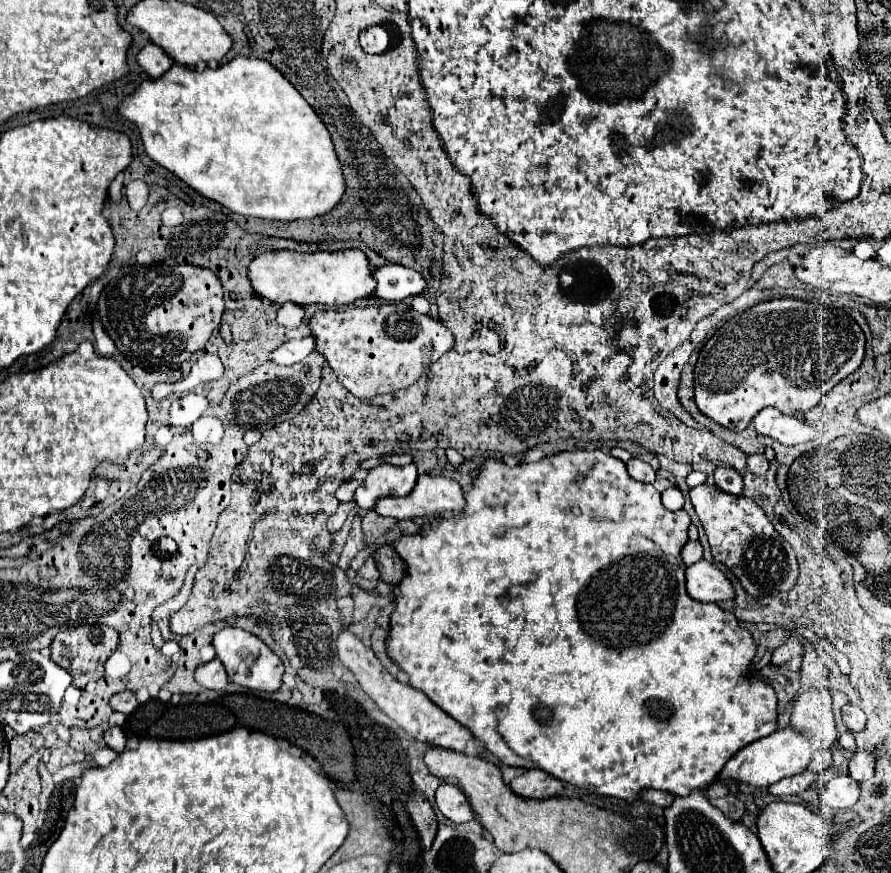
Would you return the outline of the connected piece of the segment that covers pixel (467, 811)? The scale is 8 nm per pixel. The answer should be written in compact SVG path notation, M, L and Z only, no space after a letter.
M443 782L437 792L437 808L455 824L461 822L469 822L473 818L473 810L469 808L469 800L465 796L465 792L461 792L461 788L457 788L457 784L449 784Z

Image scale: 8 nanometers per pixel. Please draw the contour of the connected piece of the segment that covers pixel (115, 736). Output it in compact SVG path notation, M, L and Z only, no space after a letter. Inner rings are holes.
M111 726L105 730L105 742L109 748L113 748L115 752L123 752L125 750L125 733L120 726Z

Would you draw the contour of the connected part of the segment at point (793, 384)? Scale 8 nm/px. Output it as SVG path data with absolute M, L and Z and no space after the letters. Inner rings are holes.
M795 298L767 300L733 316L707 340L695 364L695 402L717 424L731 430L745 430L751 418L765 406L773 406L783 414L815 408L825 392L859 368L863 354L863 330L845 312Z

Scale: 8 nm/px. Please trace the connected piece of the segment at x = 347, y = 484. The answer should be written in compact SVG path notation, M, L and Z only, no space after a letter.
M345 480L339 490L337 490L337 500L339 502L353 502L353 496L355 496L355 490L357 490L357 480Z

